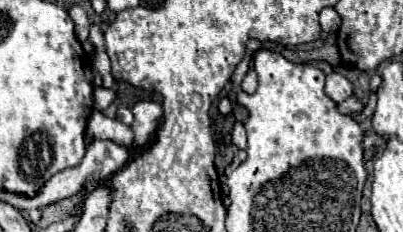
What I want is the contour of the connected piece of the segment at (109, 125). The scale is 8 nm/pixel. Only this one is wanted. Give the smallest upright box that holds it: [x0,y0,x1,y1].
[87,110,133,147]

